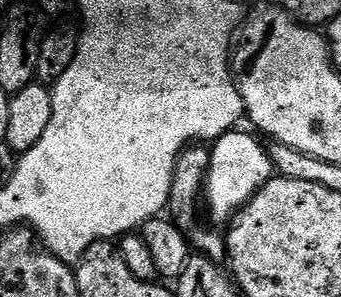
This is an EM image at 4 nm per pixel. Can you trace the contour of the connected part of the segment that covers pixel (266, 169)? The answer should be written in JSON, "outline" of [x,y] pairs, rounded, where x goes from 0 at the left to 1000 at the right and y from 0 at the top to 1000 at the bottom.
{"outline":[[[689,434],[666,455],[648,455],[622,485],[622,532],[616,579],[604,599],[598,684],[610,700],[613,734],[630,754],[672,754],[806,586],[804,549],[792,539],[792,512],[774,492],[771,471],[754,451],[730,455],[710,438]]]}

